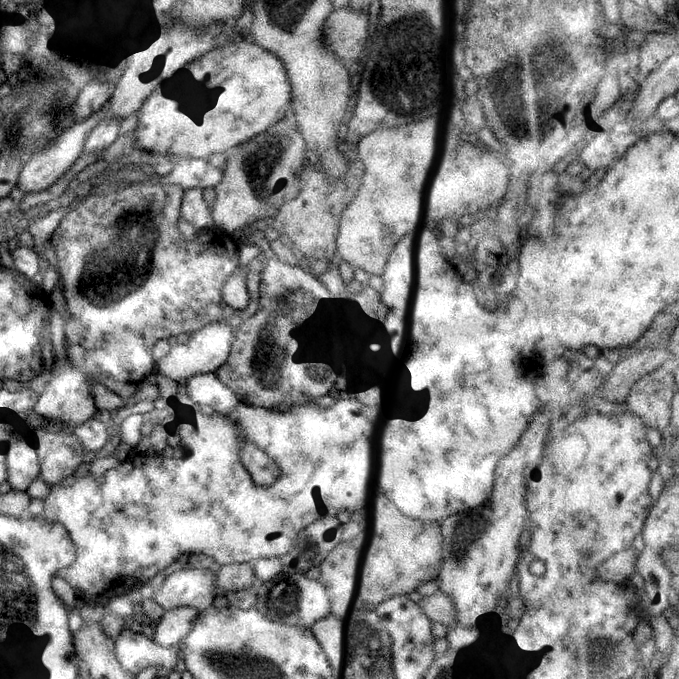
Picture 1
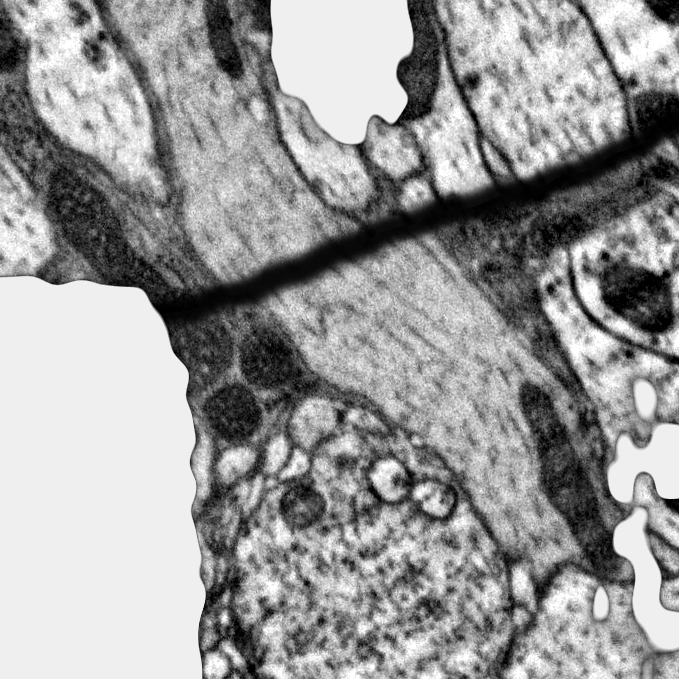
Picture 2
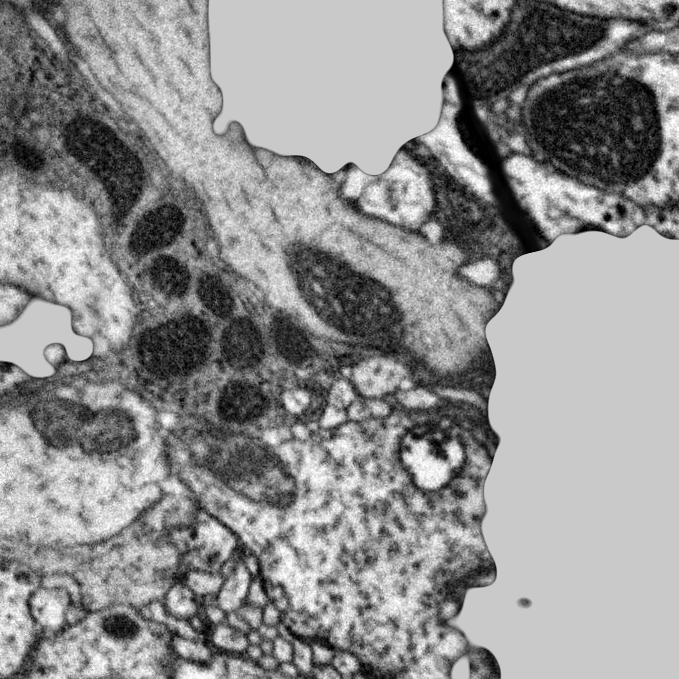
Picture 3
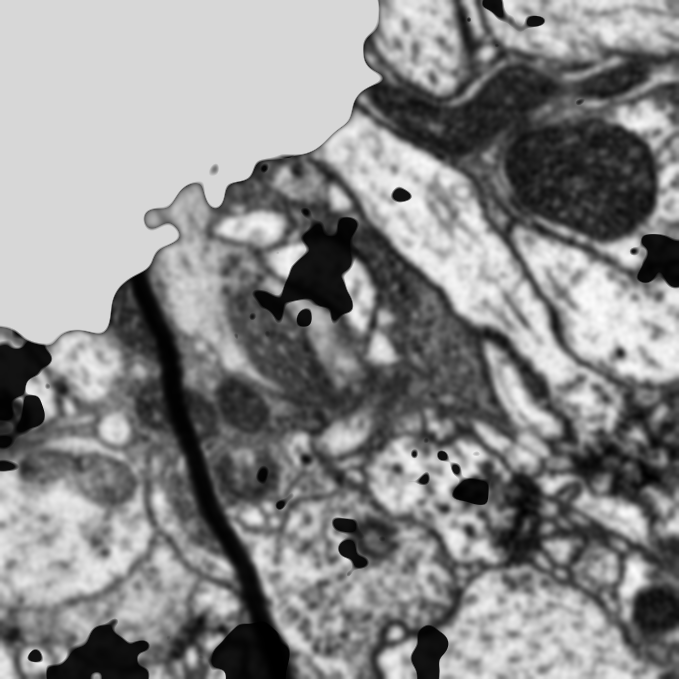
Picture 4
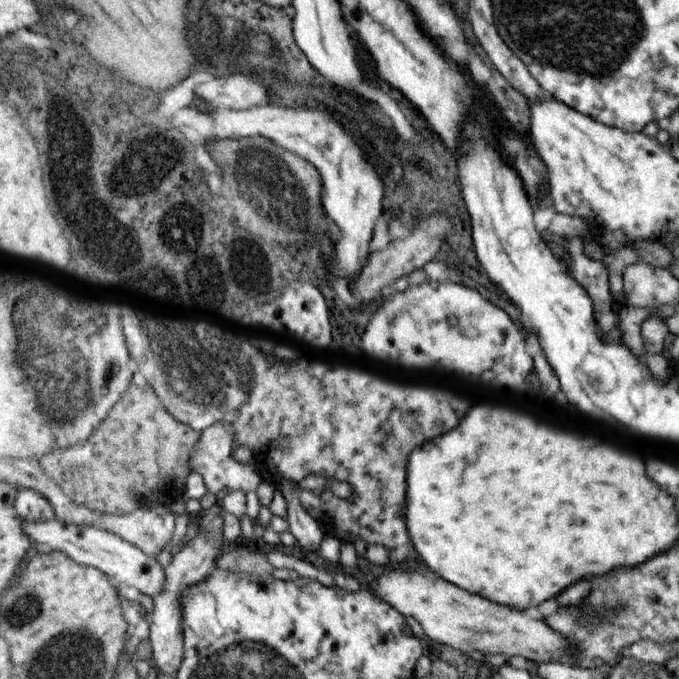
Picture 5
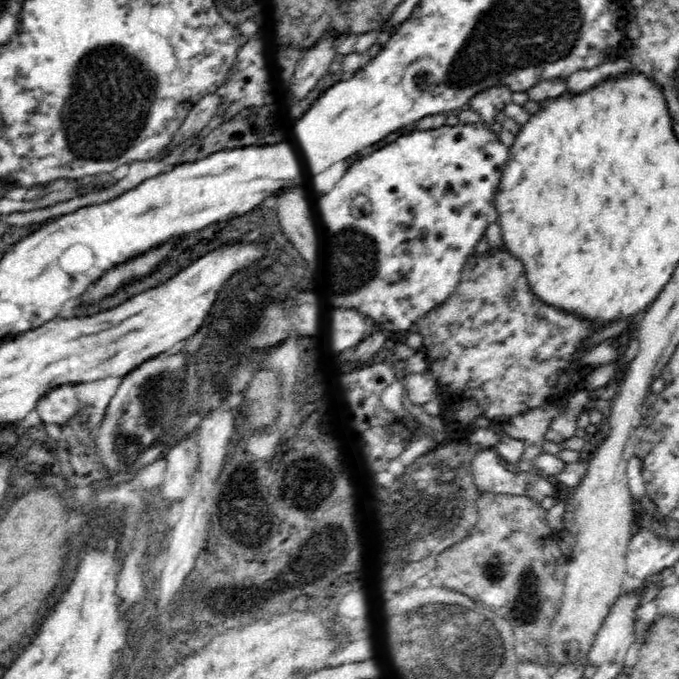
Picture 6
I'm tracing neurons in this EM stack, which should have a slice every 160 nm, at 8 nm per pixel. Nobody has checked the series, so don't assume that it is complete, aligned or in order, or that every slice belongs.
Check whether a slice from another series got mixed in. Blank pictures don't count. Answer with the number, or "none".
1

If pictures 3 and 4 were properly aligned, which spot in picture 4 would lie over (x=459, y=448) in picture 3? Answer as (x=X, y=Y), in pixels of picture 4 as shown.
(x=415, y=527)

